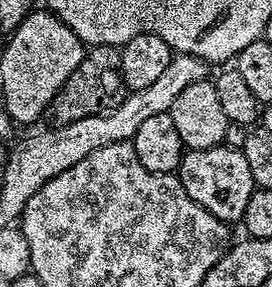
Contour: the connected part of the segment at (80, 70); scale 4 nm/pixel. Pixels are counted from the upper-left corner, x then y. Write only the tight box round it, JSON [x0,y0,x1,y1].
[46,45,126,128]

